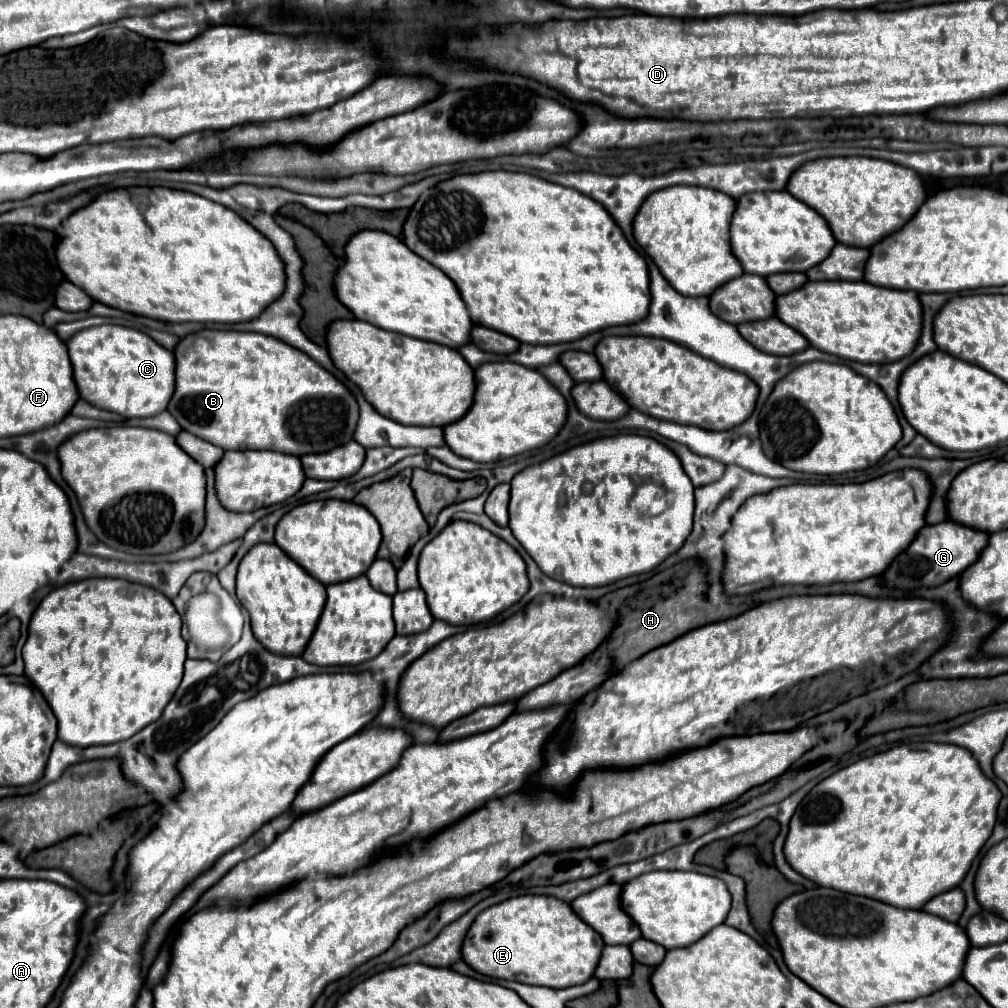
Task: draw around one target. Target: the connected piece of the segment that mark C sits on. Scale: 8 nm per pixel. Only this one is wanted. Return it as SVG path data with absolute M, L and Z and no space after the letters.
M105 324L105 326L95 326L89 330L77 332L67 342L67 348L69 348L73 378L77 382L79 394L89 404L109 412L117 412L125 418L145 418L145 416L155 416L167 410L167 402L171 400L171 394L175 390L175 356L173 352L165 350L147 334L133 328L125 328L125 326Z

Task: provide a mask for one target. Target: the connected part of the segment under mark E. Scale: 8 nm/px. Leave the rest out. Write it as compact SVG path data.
M527 894L495 904L475 918L463 942L463 960L491 978L567 988L595 976L603 946L603 938L571 910L571 904L551 896Z

